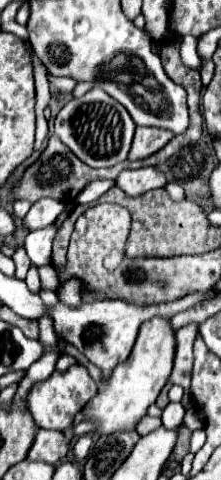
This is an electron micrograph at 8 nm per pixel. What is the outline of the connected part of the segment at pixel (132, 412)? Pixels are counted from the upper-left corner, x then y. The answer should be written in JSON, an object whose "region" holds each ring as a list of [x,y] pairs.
{"region":[[[152,318],[150,322],[142,324],[138,340],[134,344],[132,354],[128,360],[118,364],[110,378],[102,378],[102,370],[91,364],[72,344],[58,339],[65,352],[74,356],[76,360],[88,368],[90,376],[98,382],[98,394],[84,406],[84,420],[92,420],[96,424],[94,434],[106,436],[114,432],[134,430],[136,424],[148,414],[148,406],[156,402],[166,378],[172,370],[172,356],[174,356],[174,332],[170,330],[170,322],[164,318]]]}

